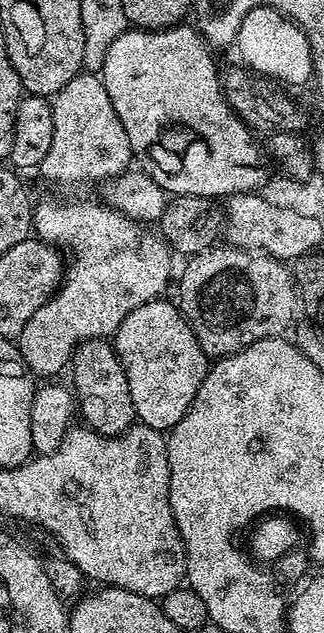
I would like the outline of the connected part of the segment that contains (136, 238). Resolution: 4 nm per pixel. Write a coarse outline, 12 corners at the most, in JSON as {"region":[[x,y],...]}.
{"region":[[47,200],[75,252],[17,355],[55,378],[172,283],[166,240],[106,203]]}

